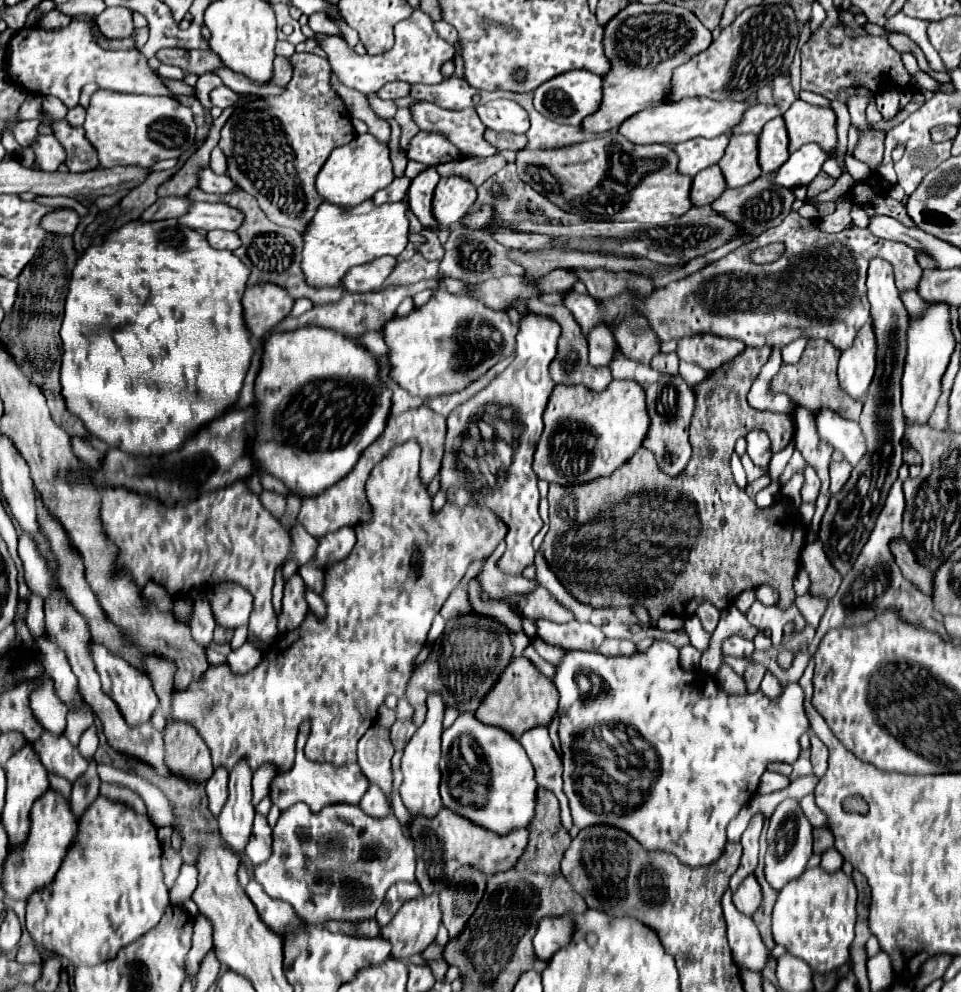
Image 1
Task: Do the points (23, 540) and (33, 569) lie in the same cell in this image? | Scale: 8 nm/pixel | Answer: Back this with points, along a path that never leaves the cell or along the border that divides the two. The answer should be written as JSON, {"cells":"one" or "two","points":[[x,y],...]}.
{"cells":"one","points":[[29,555]]}

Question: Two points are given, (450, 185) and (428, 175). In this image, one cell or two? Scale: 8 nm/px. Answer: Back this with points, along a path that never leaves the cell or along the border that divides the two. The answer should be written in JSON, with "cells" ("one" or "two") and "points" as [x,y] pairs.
{"cells":"two","points":[[437,231],[438,221],[436,220],[436,217],[433,213],[432,202],[436,186],[438,185],[438,182],[440,181],[441,177]]}

